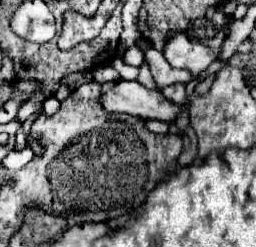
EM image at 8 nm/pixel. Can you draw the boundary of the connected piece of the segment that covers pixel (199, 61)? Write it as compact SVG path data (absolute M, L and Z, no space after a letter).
M173 31L165 41L163 55L173 69L189 69L193 75L199 75L215 61L215 57L219 55L219 49L209 49L199 41L189 39L185 31L179 31L179 33Z

